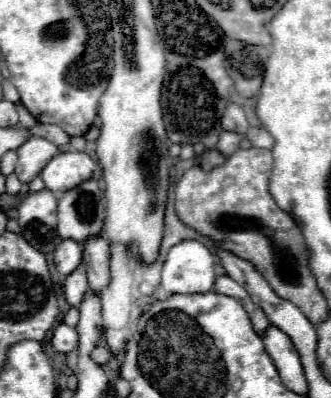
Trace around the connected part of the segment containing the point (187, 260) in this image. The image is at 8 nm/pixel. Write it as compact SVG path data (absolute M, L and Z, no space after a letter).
M183 240L175 244L163 264L161 286L169 294L209 292L215 282L213 254L199 240Z

